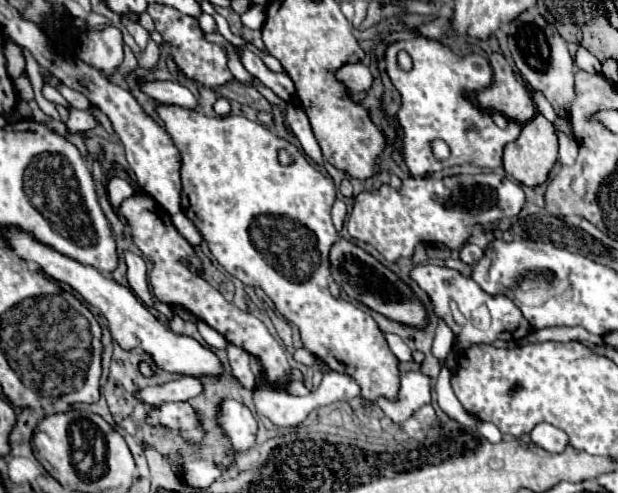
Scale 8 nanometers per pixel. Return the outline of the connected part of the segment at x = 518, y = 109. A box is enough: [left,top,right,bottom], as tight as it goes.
[474,54,535,124]

